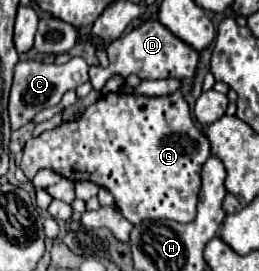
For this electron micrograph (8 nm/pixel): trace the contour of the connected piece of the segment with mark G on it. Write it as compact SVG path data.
M181 90L169 96L137 96L125 92L113 92L101 96L91 104L81 118L65 122L55 130L43 132L39 138L33 138L25 144L21 170L31 180L41 168L51 168L71 180L91 180L97 186L107 188L119 212L131 222L141 224L143 220L175 220L191 222L197 212L197 194L201 188L201 166L211 154L209 140L191 120L189 104L183 98Z

